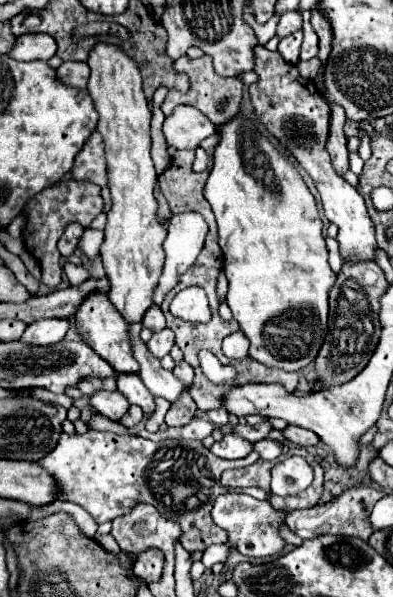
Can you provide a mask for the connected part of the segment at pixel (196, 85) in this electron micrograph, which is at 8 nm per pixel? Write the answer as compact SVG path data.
M181 56L175 60L173 64L175 72L187 74L189 78L189 92L179 92L179 90L169 90L161 110L165 116L169 116L173 112L175 106L179 104L187 104L187 106L195 106L197 110L201 110L215 126L221 126L223 122L227 122L229 118L233 118L239 110L239 102L241 102L241 92L243 92L243 82L241 78L223 78L213 70L213 62L209 56L203 56L199 60L193 60L189 56Z

